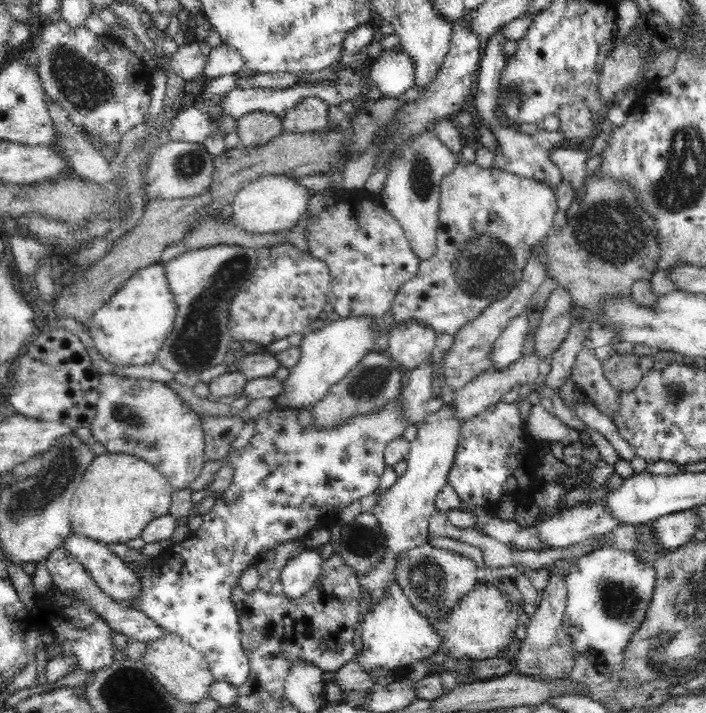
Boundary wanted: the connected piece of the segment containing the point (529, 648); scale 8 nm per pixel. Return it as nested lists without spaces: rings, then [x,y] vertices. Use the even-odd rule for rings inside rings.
[[[550,568],[548,586],[541,592],[541,601],[530,616],[529,623],[522,629],[522,643],[513,665],[514,672],[519,675],[533,676],[536,679],[564,679],[572,670],[576,660],[576,651],[570,644],[570,635],[566,633],[563,614],[567,605],[566,576],[553,572]]]

